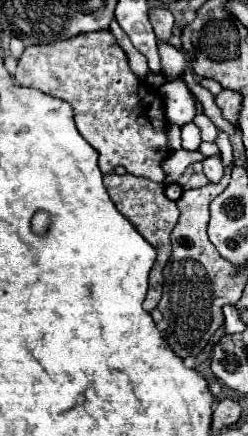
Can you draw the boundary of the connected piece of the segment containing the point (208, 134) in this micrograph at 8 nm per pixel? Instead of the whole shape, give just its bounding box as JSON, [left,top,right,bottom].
[193,114,217,141]

